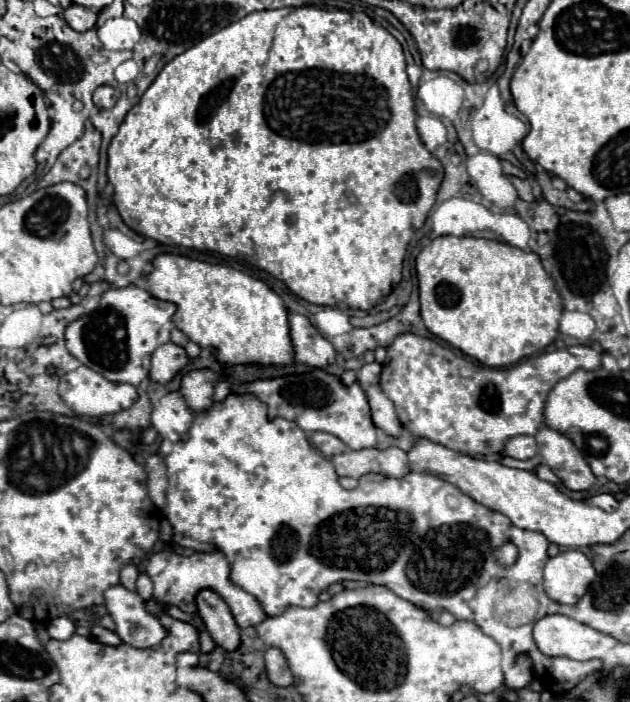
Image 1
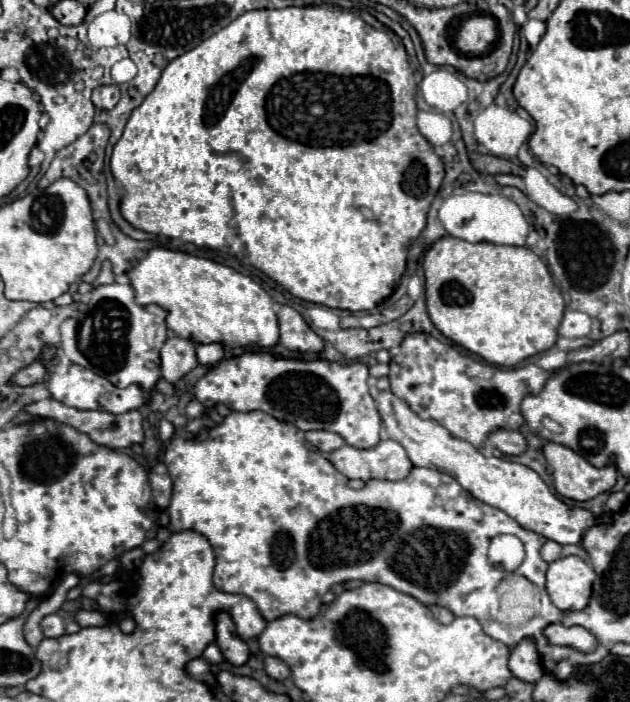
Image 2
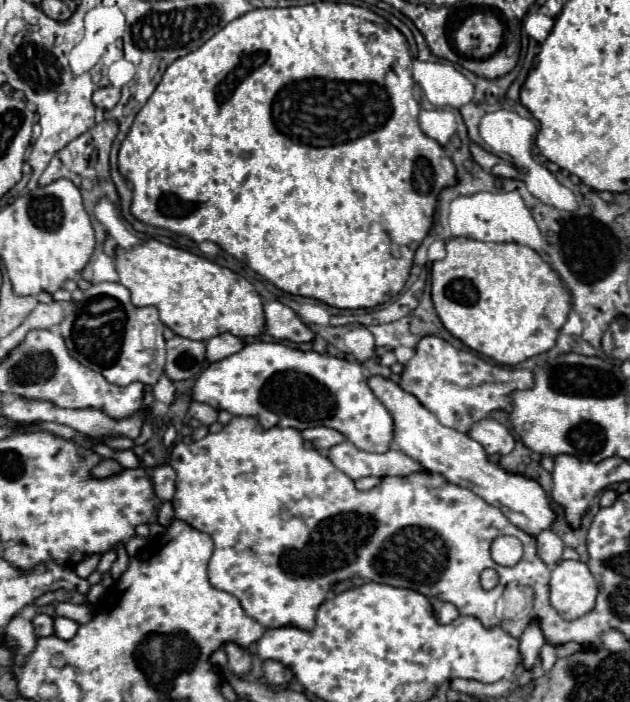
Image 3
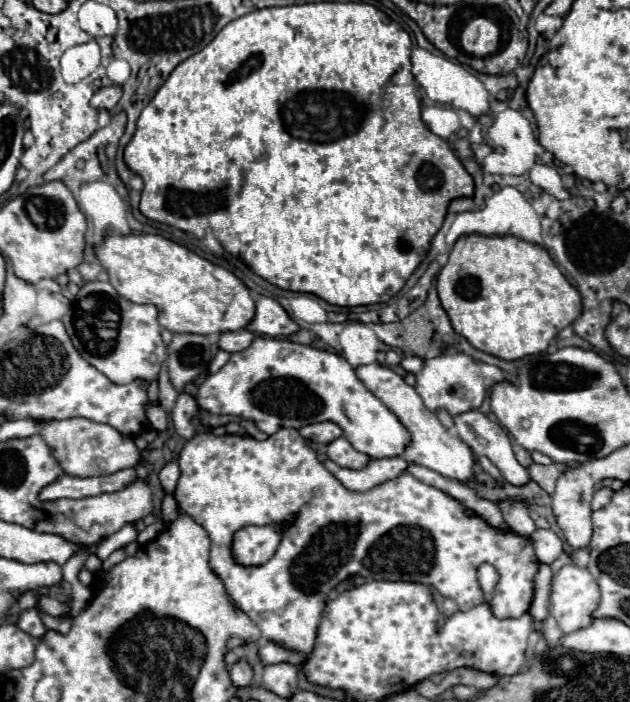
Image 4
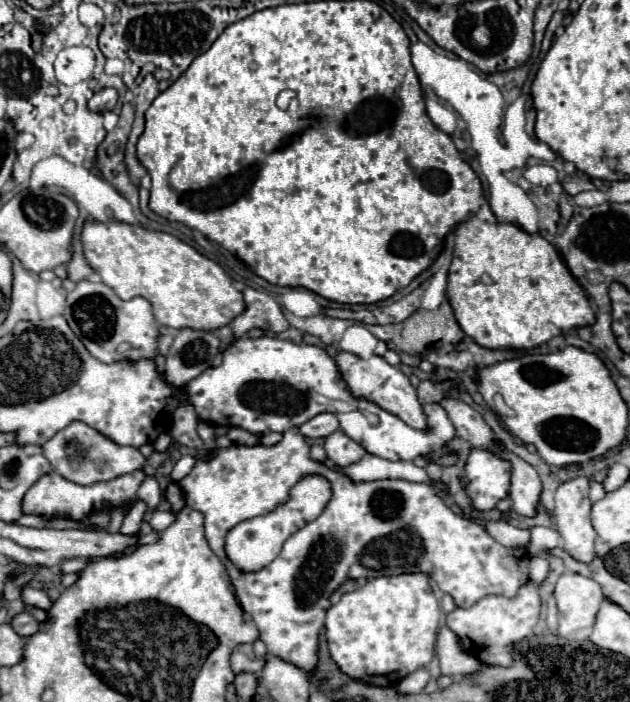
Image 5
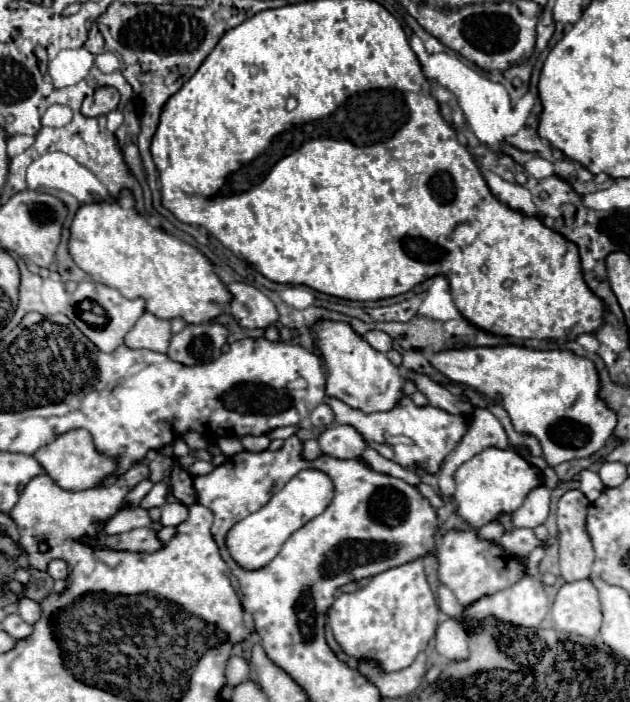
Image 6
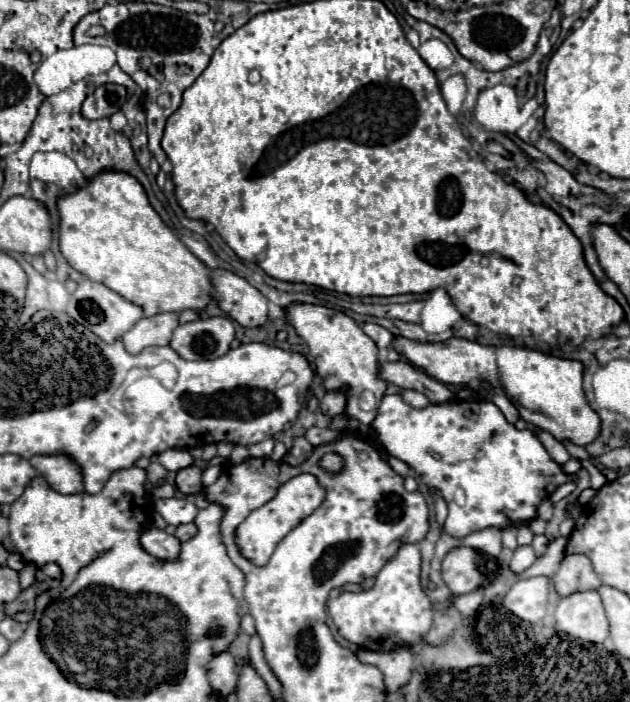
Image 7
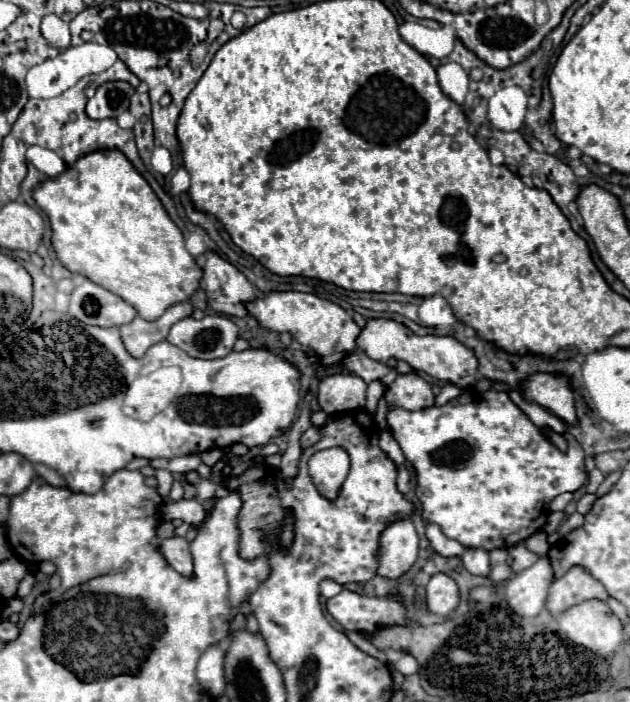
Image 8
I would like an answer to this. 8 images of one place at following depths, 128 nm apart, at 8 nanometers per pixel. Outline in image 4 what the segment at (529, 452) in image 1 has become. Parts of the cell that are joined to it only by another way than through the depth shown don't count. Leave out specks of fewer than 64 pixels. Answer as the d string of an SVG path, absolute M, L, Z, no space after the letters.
M468 410L454 416L454 428L474 454L488 456L498 466L508 484L524 486L532 480L528 470L516 460L508 434L500 424L492 422L478 410Z

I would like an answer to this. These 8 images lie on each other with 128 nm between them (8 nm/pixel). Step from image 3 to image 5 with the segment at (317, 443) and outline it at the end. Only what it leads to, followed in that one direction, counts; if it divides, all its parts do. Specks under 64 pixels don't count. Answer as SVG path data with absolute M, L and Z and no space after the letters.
M322 412L322 414L316 414L314 418L310 418L308 422L304 422L300 426L300 432L302 432L302 436L308 436L308 438L326 438L332 432L336 432L338 428L340 428L338 418L332 412Z

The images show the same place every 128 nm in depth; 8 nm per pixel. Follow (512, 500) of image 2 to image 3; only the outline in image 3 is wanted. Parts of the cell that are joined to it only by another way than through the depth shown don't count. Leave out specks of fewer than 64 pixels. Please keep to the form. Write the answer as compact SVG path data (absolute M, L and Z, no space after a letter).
M368 376L368 386L394 418L394 448L420 462L426 470L444 476L448 482L472 490L488 504L502 510L502 514L526 534L536 536L538 532L550 528L550 524L554 522L554 510L550 508L546 492L538 482L518 474L508 474L498 464L490 462L488 454L478 442L458 430L442 426L438 418L430 410L426 410L414 394L404 392L396 382L388 380L386 376Z

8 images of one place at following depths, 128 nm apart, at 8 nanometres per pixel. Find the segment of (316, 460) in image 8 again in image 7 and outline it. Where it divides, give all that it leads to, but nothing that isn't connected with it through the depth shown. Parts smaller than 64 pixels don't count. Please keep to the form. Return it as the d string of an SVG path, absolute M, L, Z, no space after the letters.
M328 452L328 454L324 454L324 456L320 458L318 466L320 466L322 470L326 470L326 472L340 472L340 470L344 468L344 460L342 460L340 454Z

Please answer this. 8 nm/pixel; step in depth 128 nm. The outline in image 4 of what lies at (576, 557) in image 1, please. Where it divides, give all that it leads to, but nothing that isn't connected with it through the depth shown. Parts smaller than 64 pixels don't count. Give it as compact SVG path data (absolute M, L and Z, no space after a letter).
M568 564L554 576L552 596L550 596L550 614L556 618L556 622L564 634L570 634L570 632L582 630L584 626L590 626L592 612L596 610L598 602L600 602L600 588L586 568Z

